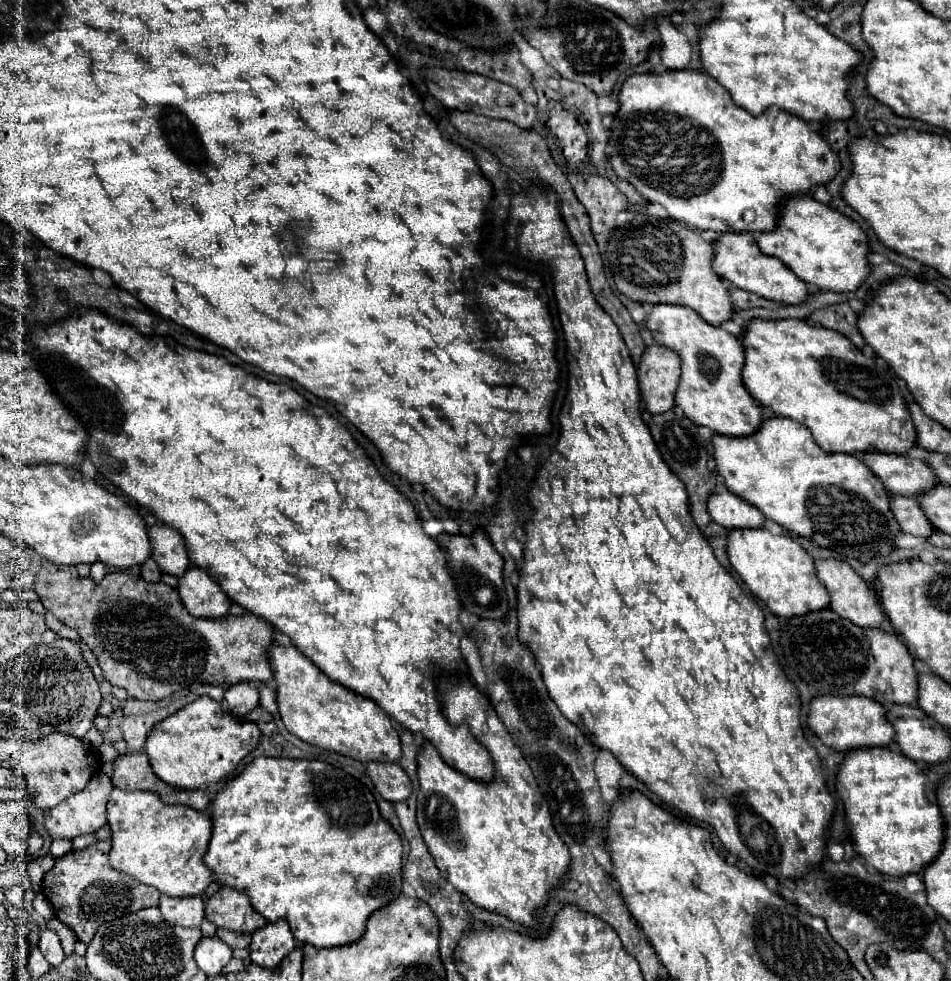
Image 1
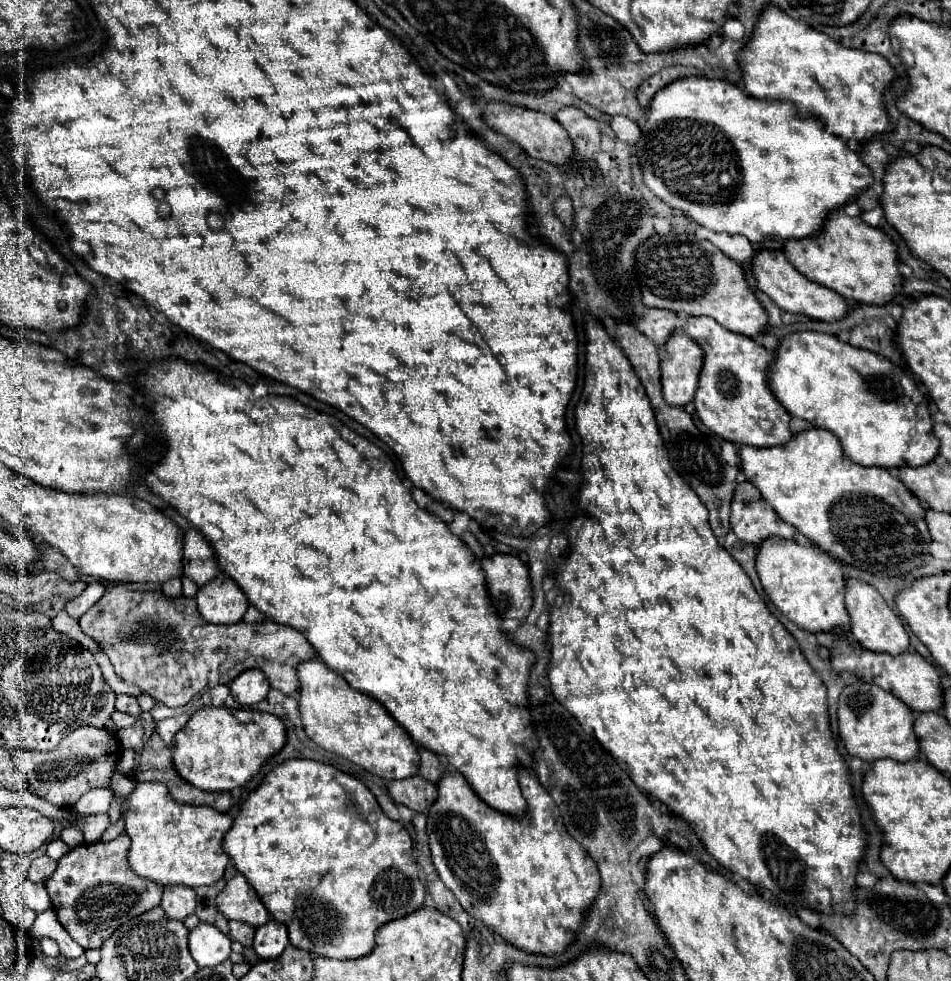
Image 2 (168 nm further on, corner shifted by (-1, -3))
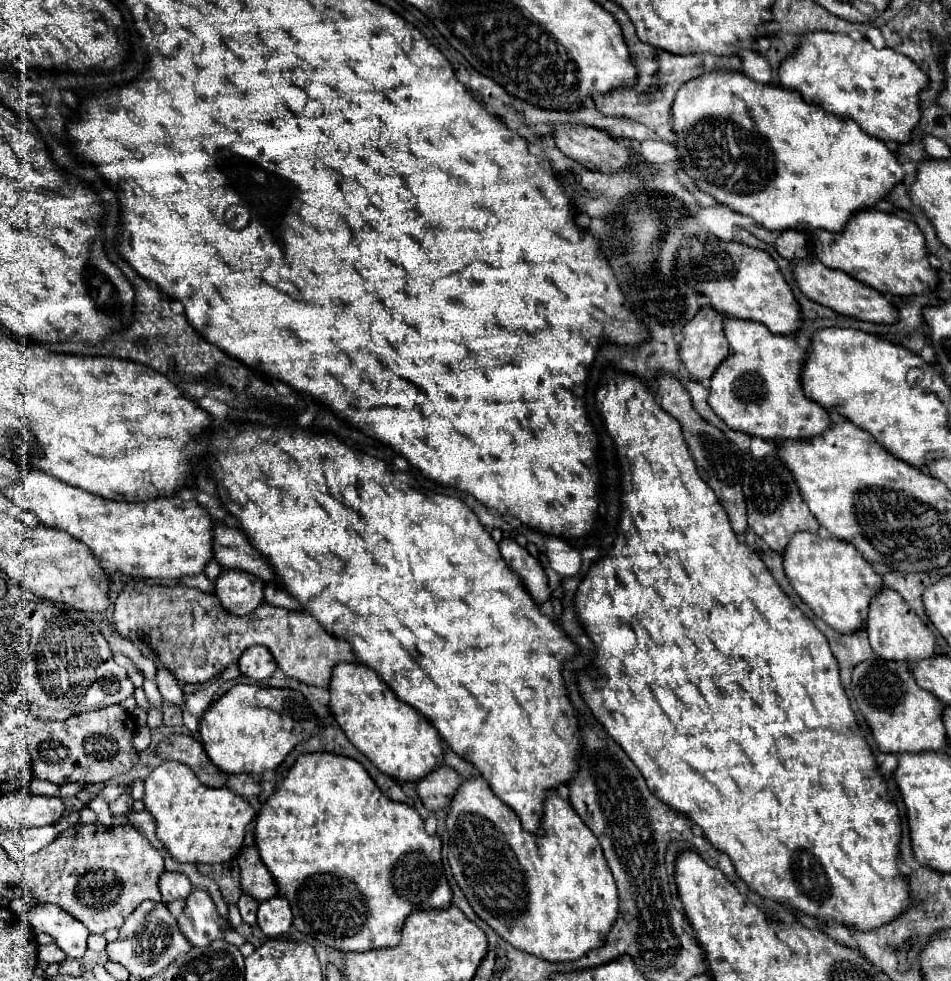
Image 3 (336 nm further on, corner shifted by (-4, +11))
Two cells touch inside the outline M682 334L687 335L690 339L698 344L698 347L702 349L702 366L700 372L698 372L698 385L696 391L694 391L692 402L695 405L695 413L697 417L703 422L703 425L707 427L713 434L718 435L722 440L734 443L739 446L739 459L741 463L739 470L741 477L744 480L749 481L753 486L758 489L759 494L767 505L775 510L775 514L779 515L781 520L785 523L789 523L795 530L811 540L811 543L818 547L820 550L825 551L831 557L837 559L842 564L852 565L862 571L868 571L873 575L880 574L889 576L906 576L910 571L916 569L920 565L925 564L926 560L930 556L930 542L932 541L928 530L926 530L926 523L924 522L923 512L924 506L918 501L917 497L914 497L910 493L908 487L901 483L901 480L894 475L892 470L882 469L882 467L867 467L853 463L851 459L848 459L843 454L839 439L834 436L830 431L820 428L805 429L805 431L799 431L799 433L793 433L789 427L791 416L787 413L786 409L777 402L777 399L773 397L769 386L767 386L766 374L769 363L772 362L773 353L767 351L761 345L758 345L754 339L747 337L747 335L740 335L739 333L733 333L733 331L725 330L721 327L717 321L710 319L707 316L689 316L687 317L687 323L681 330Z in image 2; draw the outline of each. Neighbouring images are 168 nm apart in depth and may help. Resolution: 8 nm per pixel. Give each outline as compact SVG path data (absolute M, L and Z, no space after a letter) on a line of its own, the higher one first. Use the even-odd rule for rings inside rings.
M689 316L682 334L702 349L702 366L692 402L695 413L713 434L737 446L770 447L784 445L794 433L789 427L791 416L773 397L766 374L773 353L747 335L725 330L707 316Z
M813 427L794 433L784 445L739 446L739 459L742 479L758 489L775 514L838 562L892 578L906 576L929 559L932 540L923 518L925 507L892 470L858 465L845 457L839 439L830 431Z

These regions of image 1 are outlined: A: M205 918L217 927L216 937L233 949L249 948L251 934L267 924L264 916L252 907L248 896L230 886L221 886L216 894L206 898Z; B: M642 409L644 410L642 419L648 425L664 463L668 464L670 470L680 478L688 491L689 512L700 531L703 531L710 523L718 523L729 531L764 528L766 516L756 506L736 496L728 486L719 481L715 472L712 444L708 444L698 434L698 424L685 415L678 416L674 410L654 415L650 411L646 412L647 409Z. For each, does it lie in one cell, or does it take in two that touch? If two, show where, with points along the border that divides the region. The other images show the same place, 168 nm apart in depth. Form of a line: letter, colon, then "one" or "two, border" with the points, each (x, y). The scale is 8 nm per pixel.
A: two, border (217, 928), (225, 927), (232, 931), (244, 932), (250, 935)
B: two, border (719, 481), (712, 489), (706, 501), (707, 512), (713, 522)

